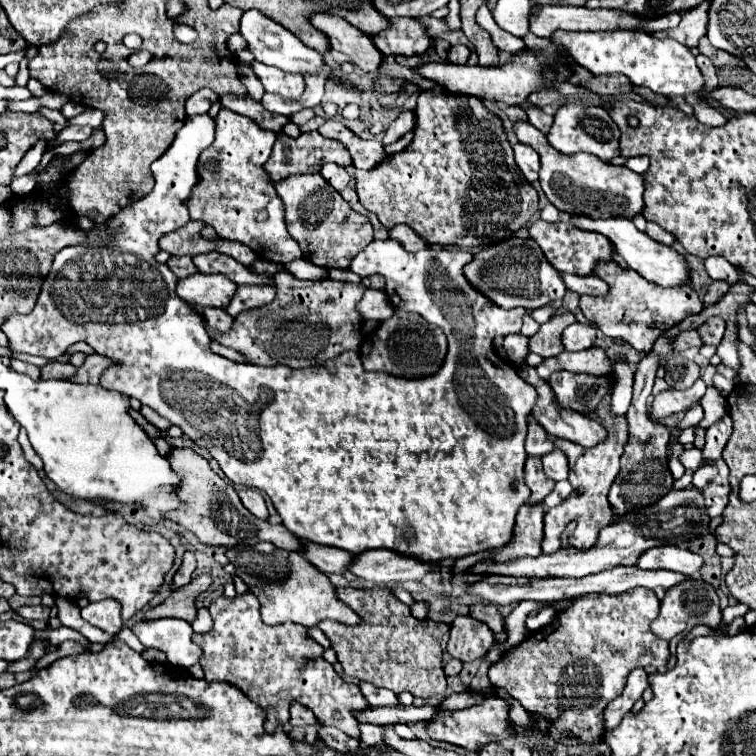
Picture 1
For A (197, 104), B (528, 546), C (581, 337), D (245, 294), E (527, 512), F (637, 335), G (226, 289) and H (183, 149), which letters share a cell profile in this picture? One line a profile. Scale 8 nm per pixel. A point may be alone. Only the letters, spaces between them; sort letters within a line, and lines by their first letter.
A
B E
C
D
F
G
H

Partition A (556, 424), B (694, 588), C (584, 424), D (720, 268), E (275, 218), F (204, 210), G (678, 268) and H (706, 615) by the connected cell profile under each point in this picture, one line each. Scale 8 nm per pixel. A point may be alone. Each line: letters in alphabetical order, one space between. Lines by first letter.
A C
B H
D
E F
G

